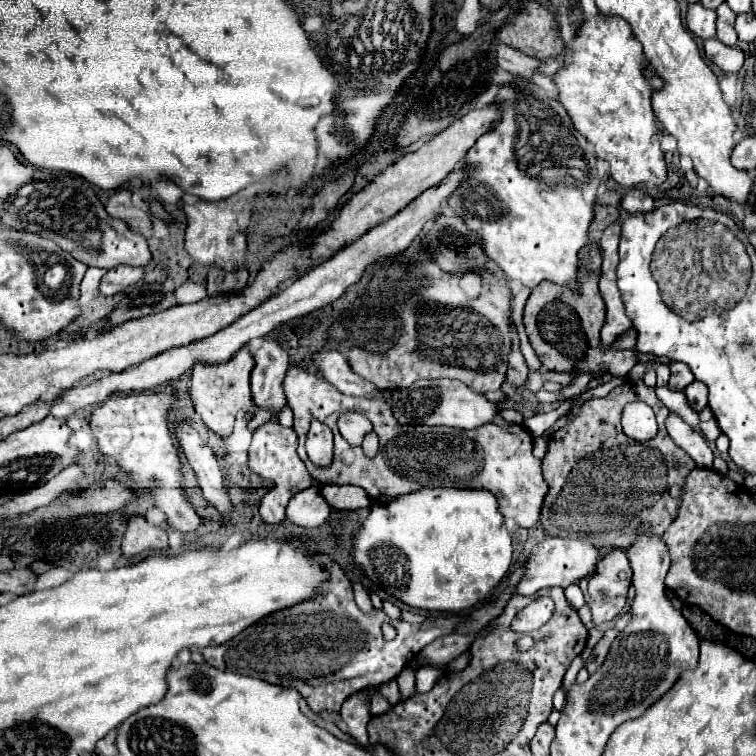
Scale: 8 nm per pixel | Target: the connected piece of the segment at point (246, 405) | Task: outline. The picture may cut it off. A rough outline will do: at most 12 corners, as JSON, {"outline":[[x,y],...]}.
{"outline":[[243,346],[221,364],[197,362],[189,394],[197,414],[229,436],[253,410],[255,362]]}

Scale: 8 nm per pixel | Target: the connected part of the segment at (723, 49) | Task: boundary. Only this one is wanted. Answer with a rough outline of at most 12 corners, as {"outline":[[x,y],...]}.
{"outline":[[705,40],[705,56],[723,72],[737,74],[745,60],[741,48]]}

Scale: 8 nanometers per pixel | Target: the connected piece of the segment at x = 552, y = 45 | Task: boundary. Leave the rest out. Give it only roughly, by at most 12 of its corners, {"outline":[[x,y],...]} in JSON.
{"outline":[[527,2],[497,38],[537,60],[565,50],[557,16]]}

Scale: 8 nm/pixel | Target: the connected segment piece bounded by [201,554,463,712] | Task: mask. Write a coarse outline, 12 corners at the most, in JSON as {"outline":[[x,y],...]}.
{"outline":[[331,572],[321,596],[263,618],[207,664],[295,688],[313,712],[397,678],[463,620],[363,614]]}

